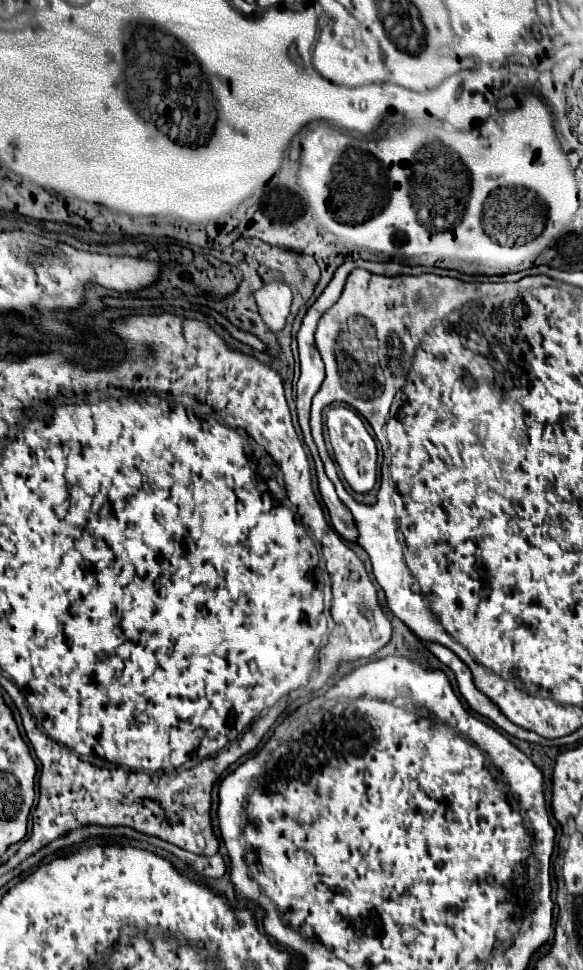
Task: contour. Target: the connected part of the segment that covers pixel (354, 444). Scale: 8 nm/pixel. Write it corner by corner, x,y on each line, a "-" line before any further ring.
344,406
332,408
326,414
326,428
328,428
328,436
330,436
330,444
334,450
334,458
346,478
346,482
350,484
350,488
358,494
370,492
376,484
376,462
378,462
378,450
376,450
376,442
374,438
368,434
362,418

